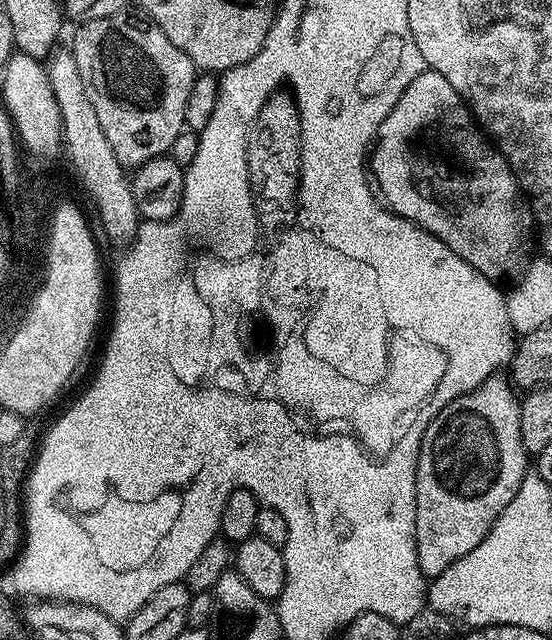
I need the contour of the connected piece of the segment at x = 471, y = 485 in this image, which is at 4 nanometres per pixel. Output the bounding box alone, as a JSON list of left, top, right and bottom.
[415,376,529,579]

